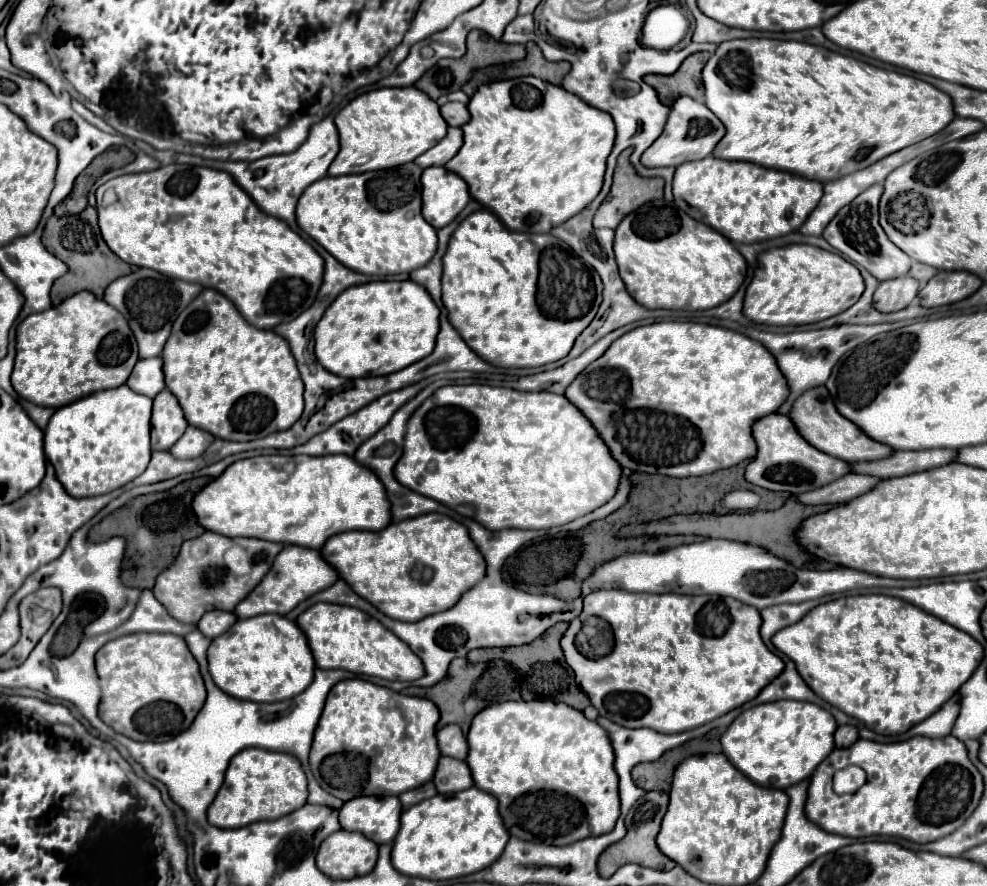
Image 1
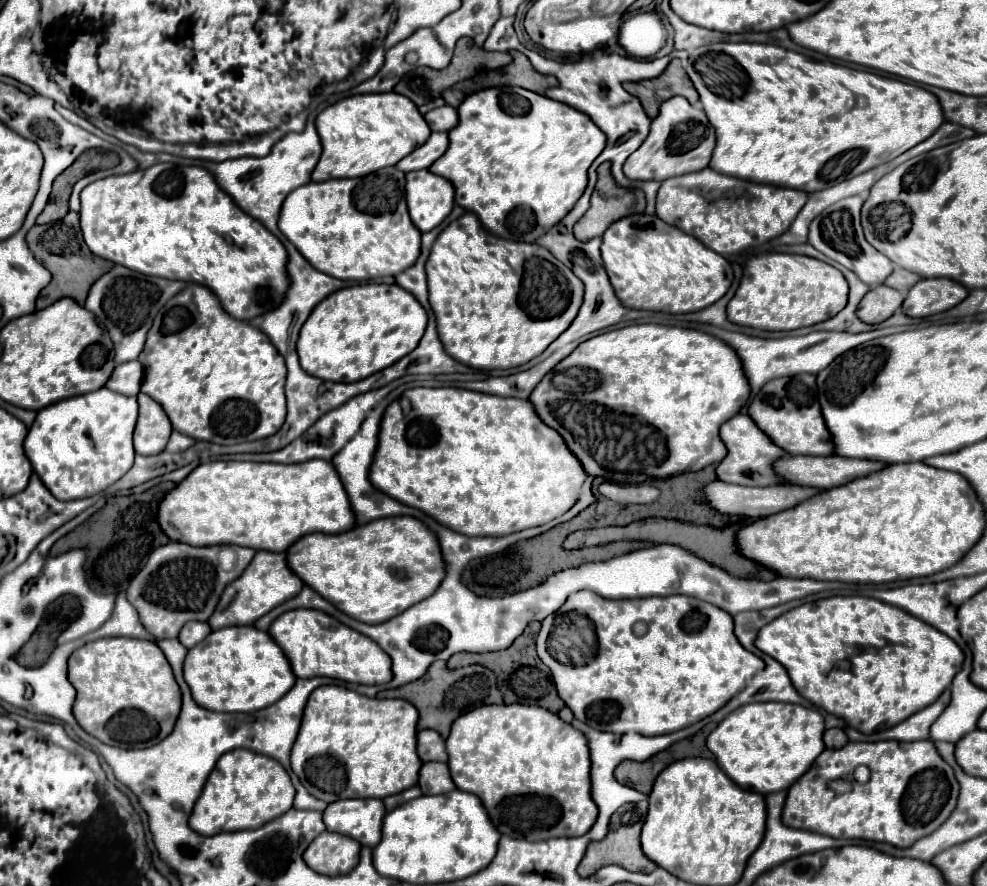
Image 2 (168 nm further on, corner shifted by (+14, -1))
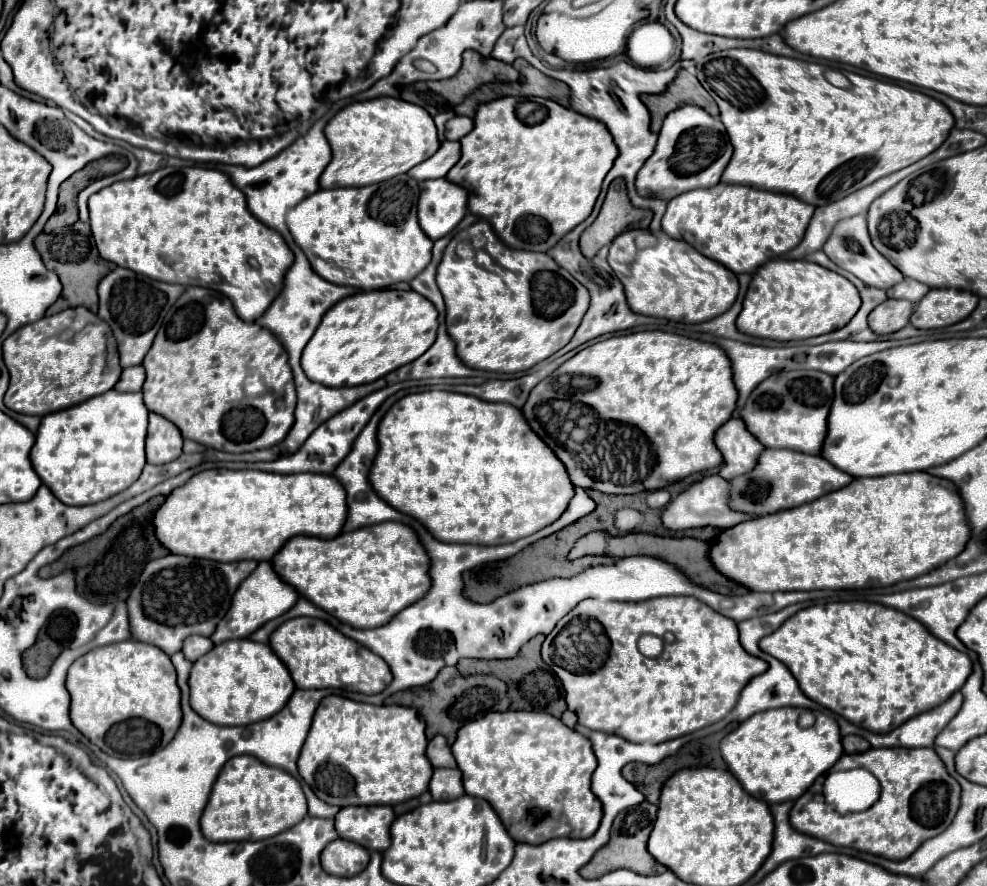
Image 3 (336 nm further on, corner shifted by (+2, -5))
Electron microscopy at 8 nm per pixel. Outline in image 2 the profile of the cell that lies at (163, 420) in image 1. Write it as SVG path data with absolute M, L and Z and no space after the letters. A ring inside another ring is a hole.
M146 393L138 395L140 415L134 431L134 449L140 455L158 455L164 451L172 433L170 419L160 405Z

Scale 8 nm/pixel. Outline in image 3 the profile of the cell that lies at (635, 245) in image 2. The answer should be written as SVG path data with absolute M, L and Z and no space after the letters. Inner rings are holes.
M632 229L618 235L610 245L608 263L616 277L620 279L620 283L624 285L630 309L640 315L662 317L682 323L704 323L726 313L738 295L738 279L736 275L732 275L732 271L724 269L724 265L720 265L718 261L700 255L696 249L690 249L688 243L676 241L662 231L652 233L650 229Z

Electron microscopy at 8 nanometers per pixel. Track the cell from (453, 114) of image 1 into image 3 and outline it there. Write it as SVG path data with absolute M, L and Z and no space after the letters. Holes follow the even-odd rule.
M452 117L446 123L446 139L448 141L460 141L466 133L470 133L470 129L474 127L474 121L470 117Z

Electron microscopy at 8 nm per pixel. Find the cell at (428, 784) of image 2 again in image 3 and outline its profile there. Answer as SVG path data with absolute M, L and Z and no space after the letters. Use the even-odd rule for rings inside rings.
M434 769L428 791L434 801L450 801L464 795L460 769Z

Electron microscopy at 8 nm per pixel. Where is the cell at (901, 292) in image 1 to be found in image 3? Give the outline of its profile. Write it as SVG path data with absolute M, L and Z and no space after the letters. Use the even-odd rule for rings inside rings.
M886 299L882 305L878 305L868 315L868 325L876 335L888 335L900 331L904 325L908 325L912 315L912 303L910 301L898 301L898 299Z

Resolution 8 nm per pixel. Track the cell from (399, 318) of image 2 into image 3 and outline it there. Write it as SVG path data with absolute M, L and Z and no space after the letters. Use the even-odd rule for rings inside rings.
M378 289L350 295L324 317L302 353L302 369L310 381L328 387L372 383L418 359L436 341L436 307L416 291Z

